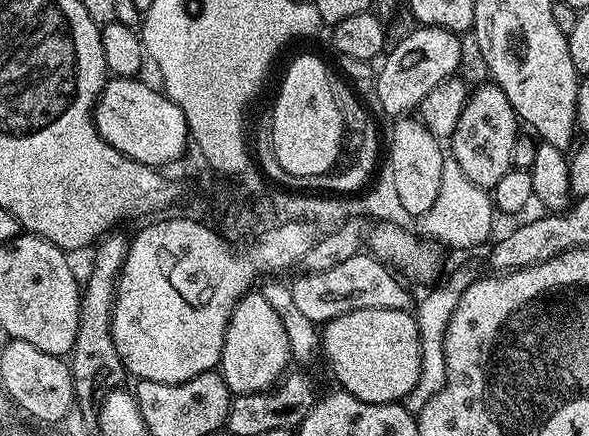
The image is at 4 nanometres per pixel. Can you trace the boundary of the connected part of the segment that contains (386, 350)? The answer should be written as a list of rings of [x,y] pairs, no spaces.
[[[357,309],[338,315],[321,327],[321,351],[331,362],[340,388],[366,403],[406,400],[419,380],[419,326],[410,310]]]

